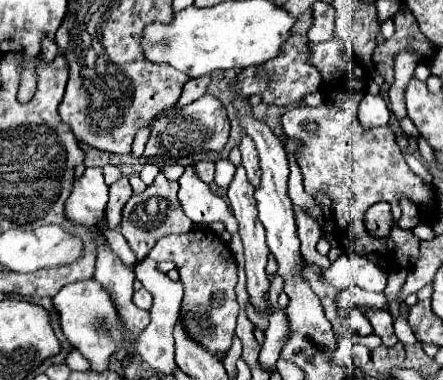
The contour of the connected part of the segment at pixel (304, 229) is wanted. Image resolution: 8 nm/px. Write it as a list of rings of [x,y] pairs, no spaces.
[[[295,208],[295,222],[297,222],[297,232],[299,232],[299,240],[301,240],[301,254],[305,258],[305,262],[309,266],[319,266],[319,274],[323,274],[325,270],[329,270],[331,262],[327,256],[321,256],[315,250],[315,244],[321,238],[321,228],[319,224],[301,208]]]

